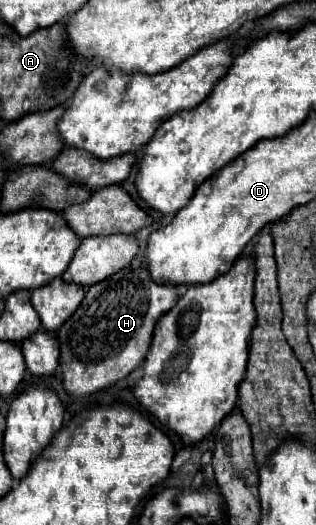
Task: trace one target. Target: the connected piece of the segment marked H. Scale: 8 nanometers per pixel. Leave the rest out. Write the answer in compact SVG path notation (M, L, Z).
M128 265L116 275L88 287L86 297L76 309L76 313L58 329L62 383L68 395L86 397L128 377L144 361L156 321L164 313L168 313L176 301L178 301L176 287L158 287L158 283L154 283L152 277L146 273L144 265Z

